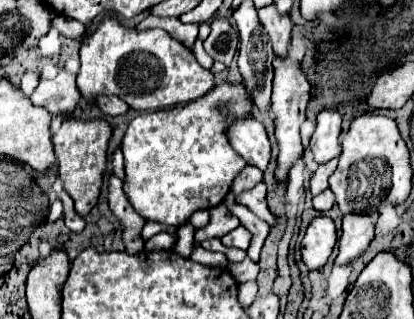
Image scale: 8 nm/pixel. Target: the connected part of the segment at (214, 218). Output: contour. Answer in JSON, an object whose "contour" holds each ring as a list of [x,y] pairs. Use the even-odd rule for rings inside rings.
{"contour":[[[218,204],[218,206],[210,208],[210,222],[208,222],[208,226],[196,230],[196,236],[194,236],[196,244],[200,244],[200,242],[204,242],[208,238],[222,238],[224,234],[234,230],[238,224],[240,224],[240,220],[234,214],[230,214],[226,210],[226,206]]]}

